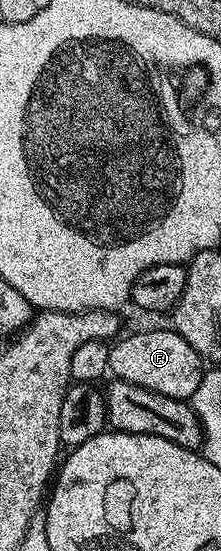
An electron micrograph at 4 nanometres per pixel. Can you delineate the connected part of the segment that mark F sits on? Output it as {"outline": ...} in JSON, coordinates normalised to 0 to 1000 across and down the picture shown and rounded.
{"outline":[[[751,597],[629,599],[579,613],[543,612],[493,639],[493,673],[543,693],[674,704],[674,711],[729,711],[729,719],[855,726],[891,697],[910,697],[928,652],[792,597]]]}

